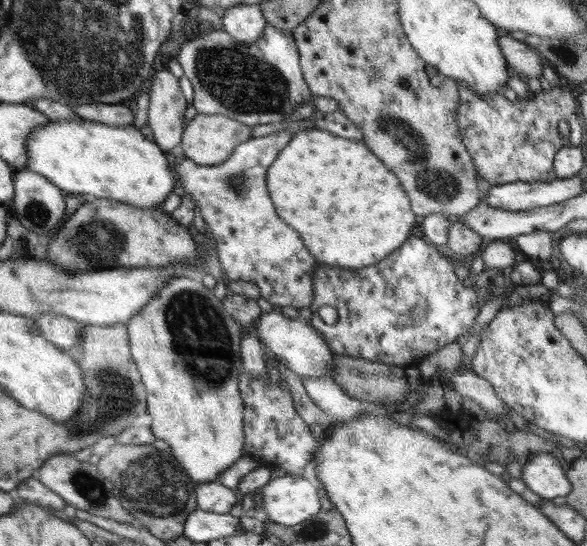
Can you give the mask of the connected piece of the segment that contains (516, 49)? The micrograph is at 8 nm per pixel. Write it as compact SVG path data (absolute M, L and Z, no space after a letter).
M499 36L498 44L506 58L506 63L515 69L522 78L540 80L542 64L545 61L535 48L531 48L528 44L518 41L512 36Z

